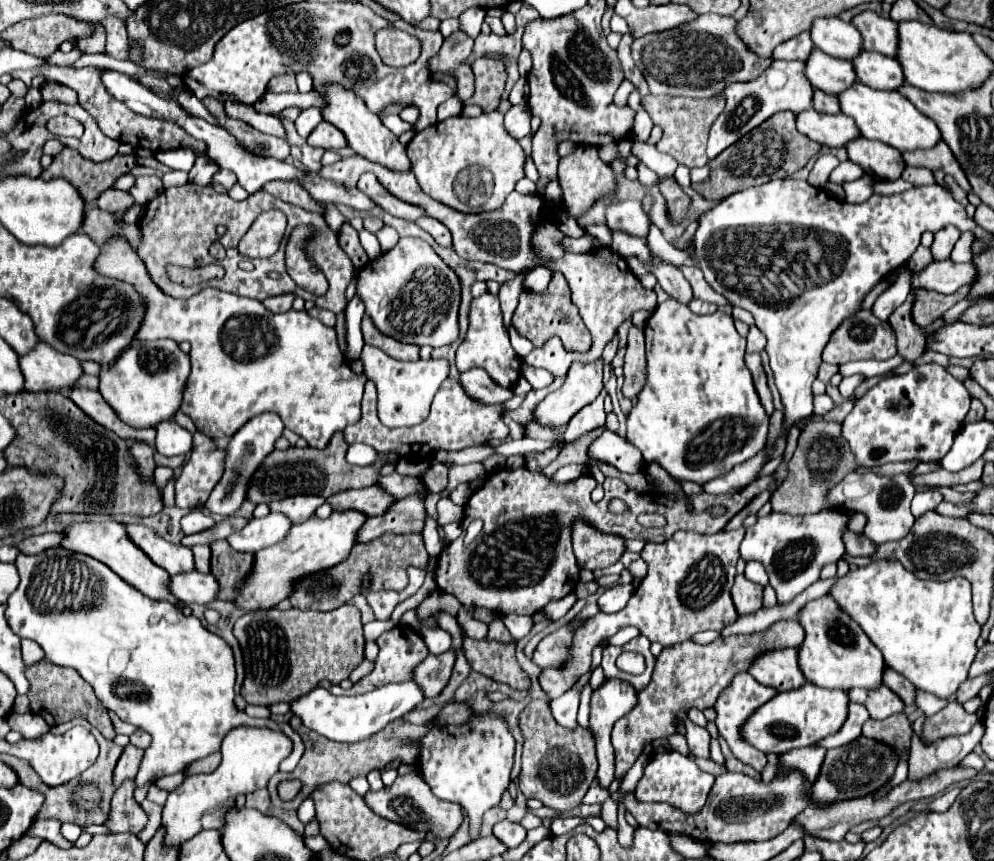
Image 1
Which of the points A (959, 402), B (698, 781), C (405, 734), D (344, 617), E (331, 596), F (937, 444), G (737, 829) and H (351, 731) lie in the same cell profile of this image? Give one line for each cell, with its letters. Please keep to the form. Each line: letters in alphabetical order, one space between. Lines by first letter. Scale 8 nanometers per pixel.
A F
B
C
D
E
G
H

